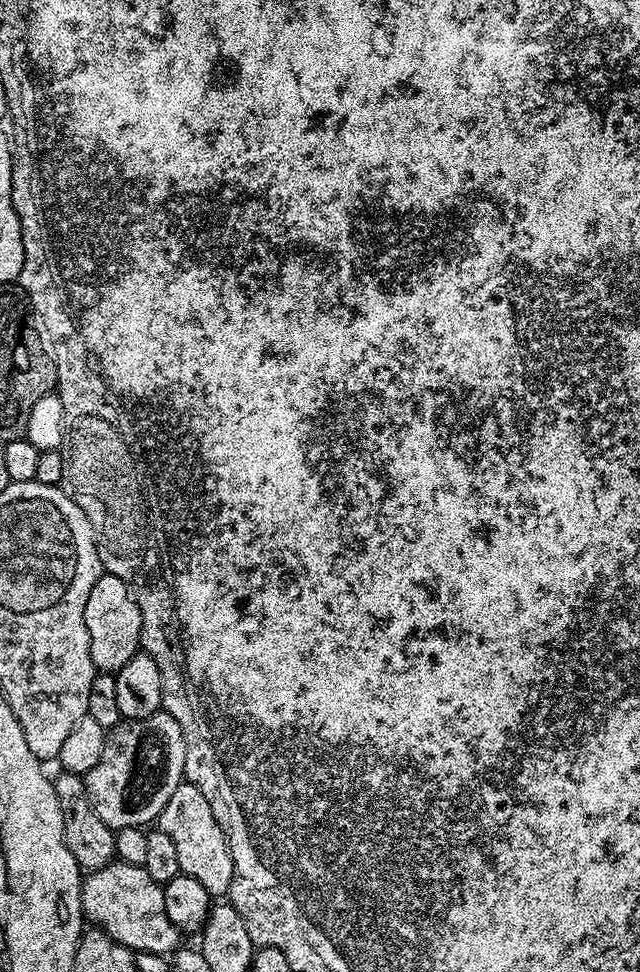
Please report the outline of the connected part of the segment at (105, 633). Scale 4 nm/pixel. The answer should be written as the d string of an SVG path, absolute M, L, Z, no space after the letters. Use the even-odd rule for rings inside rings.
M101 574L86 598L86 630L90 634L90 658L97 672L115 673L141 651L142 614L136 597L126 582L117 576Z

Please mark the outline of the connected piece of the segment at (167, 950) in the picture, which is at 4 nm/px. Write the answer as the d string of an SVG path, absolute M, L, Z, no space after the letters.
M113 862L97 872L87 873L80 886L80 907L89 925L100 928L133 953L168 956L181 947L182 933L170 922L170 914L166 914L164 889L146 874L144 867Z

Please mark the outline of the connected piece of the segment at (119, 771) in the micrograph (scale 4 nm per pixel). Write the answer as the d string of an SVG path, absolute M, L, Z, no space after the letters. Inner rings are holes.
M159 711L154 717L154 725L160 737L148 732L149 725L142 720L121 719L115 728L107 733L102 758L98 766L84 777L90 802L110 829L126 826L148 826L155 821L166 806L170 794L184 780L186 746L178 722L166 711Z

